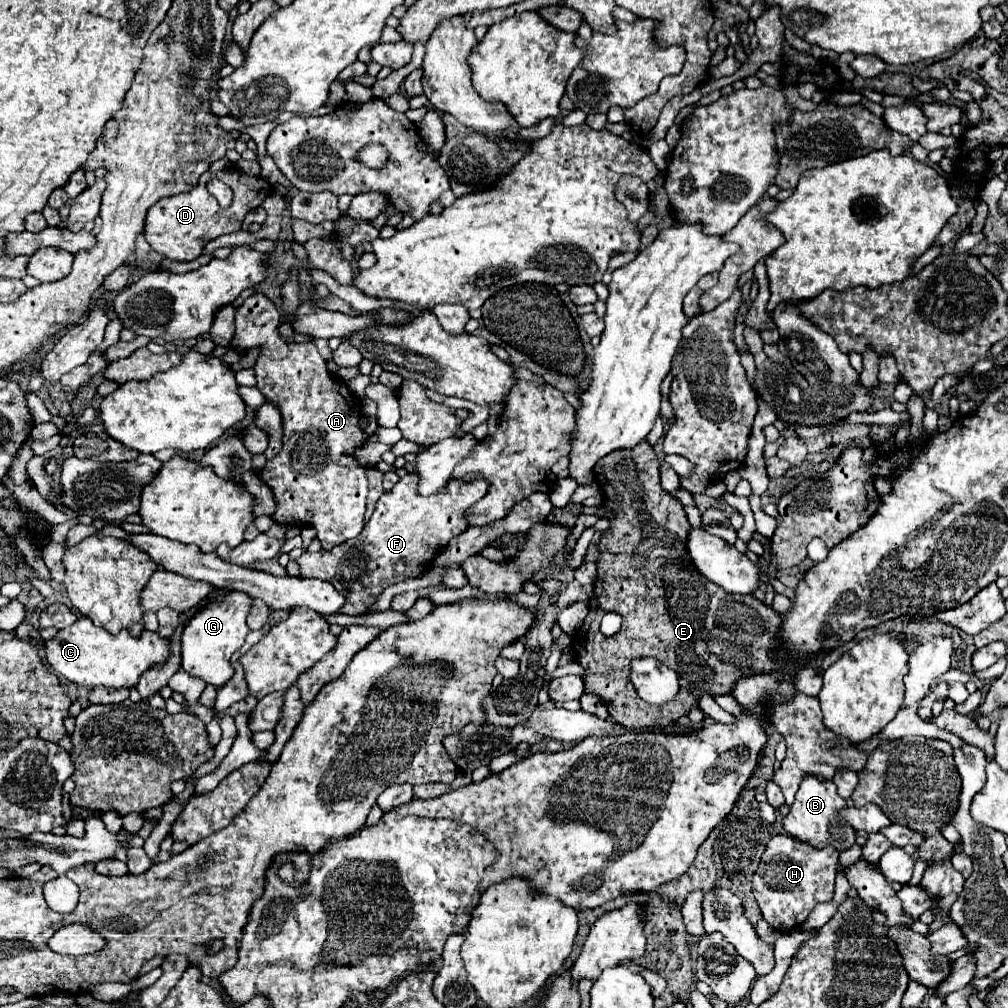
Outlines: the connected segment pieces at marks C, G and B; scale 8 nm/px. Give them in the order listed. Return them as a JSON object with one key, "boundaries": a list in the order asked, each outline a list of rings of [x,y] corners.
{"boundaries":[[[[81,616],[73,626],[59,630],[59,634],[45,642],[49,666],[67,680],[85,686],[105,686],[105,688],[135,688],[139,676],[153,668],[155,664],[163,666],[171,656],[171,642],[159,632],[143,630],[139,636],[133,636],[127,628],[117,636],[101,626],[95,626],[89,618]]],[[[229,592],[219,600],[207,602],[195,614],[191,614],[181,638],[181,668],[193,676],[203,678],[207,684],[221,688],[233,674],[233,652],[237,652],[243,646],[245,636],[249,634],[247,616],[251,612],[251,606],[253,598],[249,598],[249,594]]],[[[805,774],[805,778],[801,780],[799,790],[795,794],[795,802],[791,804],[789,814],[783,818],[783,828],[785,828],[787,834],[799,838],[801,842],[809,842],[809,844],[813,844],[817,848],[831,844],[841,852],[841,850],[845,850],[845,848],[855,844],[855,830],[847,822],[843,822],[841,816],[837,816],[837,810],[841,810],[841,808],[845,808],[845,800],[837,794],[837,786],[835,786],[833,780],[819,780],[815,774]]]]}

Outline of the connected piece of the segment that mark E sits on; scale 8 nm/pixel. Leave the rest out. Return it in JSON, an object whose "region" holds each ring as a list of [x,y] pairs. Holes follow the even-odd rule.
{"region":[[[641,440],[629,450],[613,450],[605,458],[597,460],[593,472],[605,492],[605,510],[599,512],[599,516],[609,518],[611,526],[603,532],[599,544],[599,578],[589,600],[589,614],[571,642],[577,662],[587,668],[587,676],[583,678],[585,692],[599,694],[609,704],[609,714],[615,722],[637,730],[657,730],[667,728],[681,716],[687,716],[691,710],[699,708],[701,696],[729,694],[737,680],[755,674],[771,674],[777,670],[777,660],[771,654],[783,646],[781,614],[757,600],[753,594],[725,594],[725,590],[705,582],[705,578],[701,578],[701,574],[689,566],[689,556],[685,558],[685,538],[691,526],[687,522],[683,504],[659,484],[659,460],[653,446],[647,440]],[[607,612],[619,612],[623,616],[621,630],[615,636],[603,636],[599,630],[601,618]],[[647,656],[661,660],[679,676],[681,690],[677,698],[665,706],[649,706],[639,698],[631,682],[631,662],[635,658]]]}

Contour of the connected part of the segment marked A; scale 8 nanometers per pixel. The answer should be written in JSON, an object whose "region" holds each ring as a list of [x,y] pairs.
{"region":[[[255,292],[255,294],[251,294],[239,308],[237,308],[237,312],[235,312],[235,336],[233,336],[233,340],[231,340],[231,344],[229,346],[245,346],[247,350],[251,350],[251,348],[259,348],[259,358],[257,358],[257,364],[255,364],[255,376],[257,376],[257,388],[265,394],[265,398],[269,400],[269,402],[275,402],[277,406],[279,406],[279,410],[281,410],[281,416],[283,416],[283,430],[285,430],[285,434],[283,434],[283,448],[281,448],[281,452],[273,458],[273,460],[269,460],[267,462],[267,466],[263,468],[263,472],[261,472],[261,478],[265,480],[265,484],[269,484],[271,488],[273,488],[273,494],[275,494],[275,500],[277,500],[277,510],[275,510],[275,514],[273,514],[273,520],[275,522],[279,522],[279,524],[309,524],[309,526],[313,526],[315,530],[317,530],[317,538],[321,540],[321,544],[323,544],[323,550],[331,550],[331,548],[335,548],[337,544],[341,544],[341,542],[345,542],[345,540],[351,540],[351,538],[355,538],[361,530],[363,530],[363,524],[365,524],[365,498],[367,498],[367,470],[365,470],[365,466],[361,466],[359,464],[359,460],[355,458],[355,450],[357,448],[361,448],[363,444],[365,444],[365,440],[367,440],[367,434],[365,434],[365,430],[361,428],[361,400],[353,394],[353,392],[349,392],[349,388],[347,388],[347,384],[343,382],[343,380],[339,380],[339,378],[335,378],[329,370],[327,370],[327,364],[325,364],[325,360],[319,356],[319,352],[317,352],[317,348],[315,348],[315,344],[313,342],[303,342],[303,344],[287,344],[283,338],[281,338],[281,334],[277,332],[277,316],[275,316],[275,304],[265,296],[265,294],[261,294],[261,292]]]}

